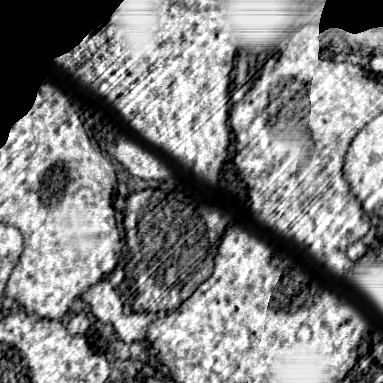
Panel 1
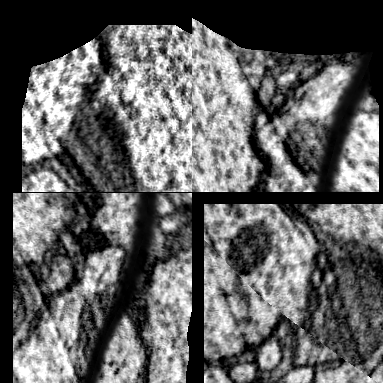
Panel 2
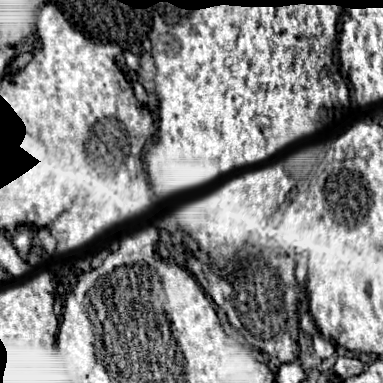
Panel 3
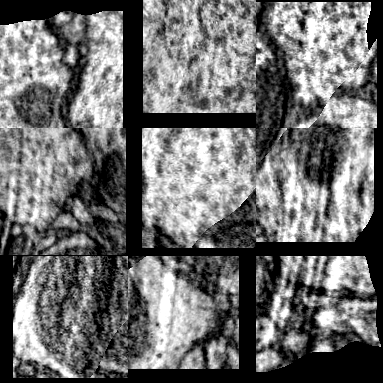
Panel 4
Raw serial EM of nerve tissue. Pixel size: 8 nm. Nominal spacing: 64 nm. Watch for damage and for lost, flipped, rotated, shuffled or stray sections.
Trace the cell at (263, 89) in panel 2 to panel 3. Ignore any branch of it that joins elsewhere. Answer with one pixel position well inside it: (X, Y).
(147, 71)

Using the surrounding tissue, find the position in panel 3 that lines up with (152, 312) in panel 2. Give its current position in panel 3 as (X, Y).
(45, 294)

